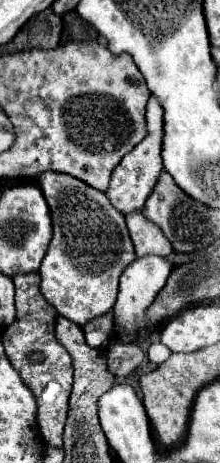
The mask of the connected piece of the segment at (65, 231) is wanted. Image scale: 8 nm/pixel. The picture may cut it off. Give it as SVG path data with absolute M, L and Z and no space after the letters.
M41 173L37 177L53 217L51 247L41 263L41 293L57 309L77 325L105 315L113 309L119 277L135 261L133 243L121 215L105 193L87 183L61 173Z

